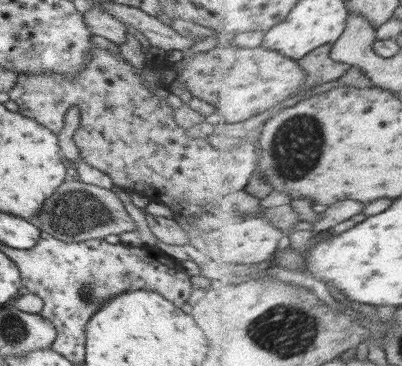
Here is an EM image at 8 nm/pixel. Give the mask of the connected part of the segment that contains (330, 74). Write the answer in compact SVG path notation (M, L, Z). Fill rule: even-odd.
M327 44L317 48L316 51L309 52L303 59L299 60L299 64L306 70L306 84L309 88L331 82L341 78L349 68L350 64L340 63L332 60L332 47L334 44Z

